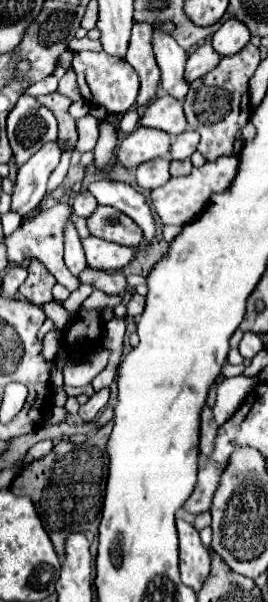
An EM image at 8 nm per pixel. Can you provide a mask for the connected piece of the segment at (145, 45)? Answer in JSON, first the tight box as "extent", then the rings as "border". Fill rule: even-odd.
{"extent":[126,23,160,107],"border":[[[134,23],[126,61],[136,69],[140,77],[140,93],[136,105],[146,107],[156,97],[160,83],[160,69],[152,51],[152,27],[148,23]]]}

